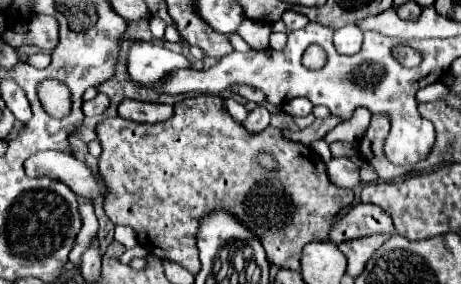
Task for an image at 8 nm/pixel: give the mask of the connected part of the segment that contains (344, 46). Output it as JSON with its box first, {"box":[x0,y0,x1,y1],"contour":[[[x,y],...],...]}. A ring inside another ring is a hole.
{"box":[334,24,362,56],"contour":[[[346,24],[338,28],[334,32],[334,46],[340,54],[346,54],[346,56],[356,54],[362,46],[362,30],[358,30],[358,26],[354,24]]]}

